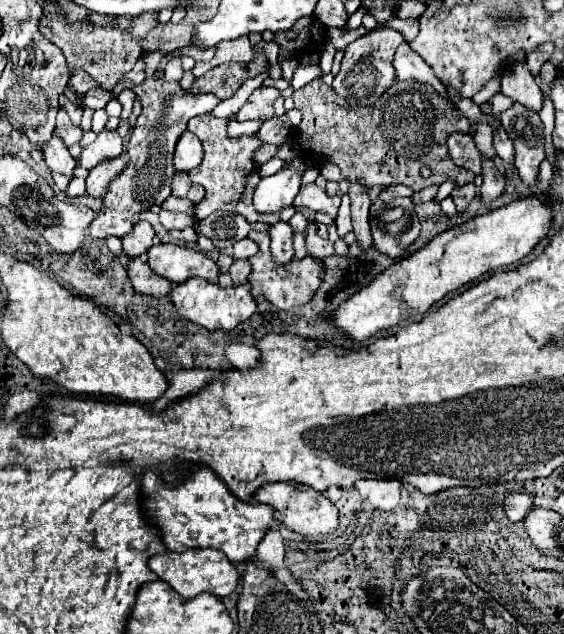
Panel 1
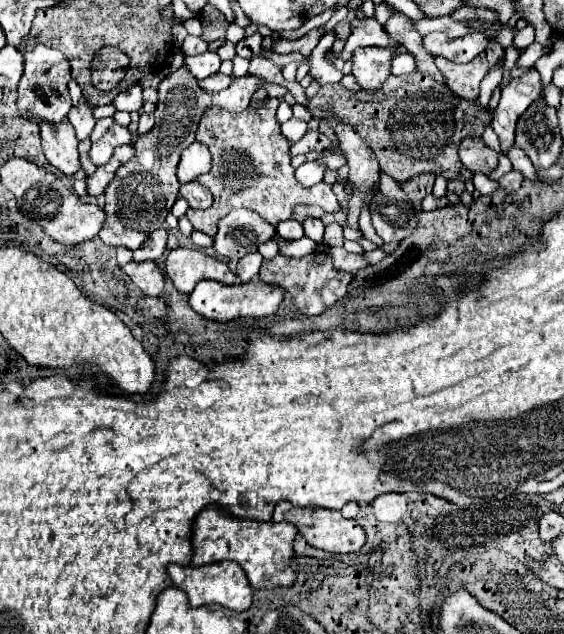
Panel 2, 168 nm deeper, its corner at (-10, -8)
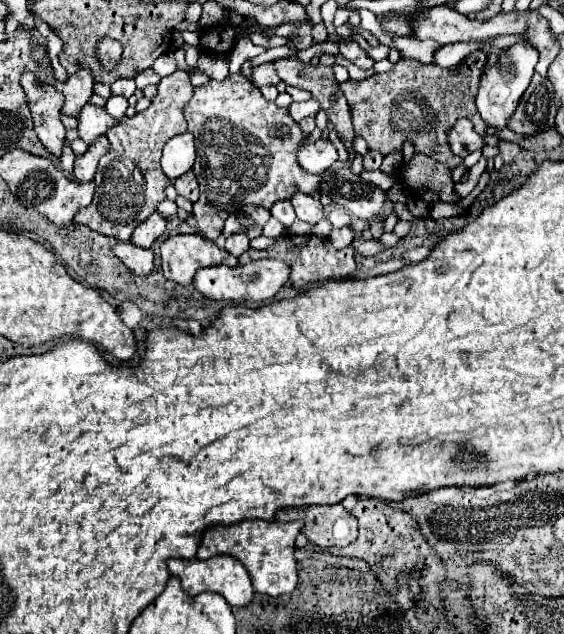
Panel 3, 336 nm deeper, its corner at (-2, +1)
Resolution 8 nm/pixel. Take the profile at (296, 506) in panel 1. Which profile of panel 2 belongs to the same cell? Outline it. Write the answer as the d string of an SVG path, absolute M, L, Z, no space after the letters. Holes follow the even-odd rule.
M280 501L274 507L274 521L288 521L292 523L306 539L308 545L330 551L330 553L352 553L358 551L364 541L366 541L366 533L362 531L362 527L352 521L352 519L344 519L340 515L338 509L324 509L324 507L296 507L288 501Z

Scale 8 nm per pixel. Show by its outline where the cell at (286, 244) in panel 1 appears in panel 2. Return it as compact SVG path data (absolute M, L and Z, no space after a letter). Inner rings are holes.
M294 219L282 221L282 223L276 227L276 231L278 231L278 235L284 237L284 239L300 239L300 237L304 237L302 225L300 225L298 221L294 221Z

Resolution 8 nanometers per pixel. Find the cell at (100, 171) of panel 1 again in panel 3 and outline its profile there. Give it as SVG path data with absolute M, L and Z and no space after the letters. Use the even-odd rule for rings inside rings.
M106 136L96 138L96 142L92 142L92 146L88 146L88 150L82 156L76 156L74 160L74 176L78 182L90 182L94 178L98 160L110 150L110 142Z

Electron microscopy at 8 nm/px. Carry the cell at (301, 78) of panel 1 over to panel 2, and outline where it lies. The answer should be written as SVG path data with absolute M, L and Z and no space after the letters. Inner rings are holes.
M326 33L320 43L316 45L316 49L312 51L312 59L308 59L310 63L310 77L314 81L318 81L320 85L329 83L339 83L344 76L342 71L337 70L332 64L324 61L324 55L326 51L330 51L334 43L334 33Z

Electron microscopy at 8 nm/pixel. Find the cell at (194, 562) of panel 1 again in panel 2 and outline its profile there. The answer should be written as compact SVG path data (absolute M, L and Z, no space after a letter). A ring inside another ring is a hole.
M220 561L220 563L210 563L204 567L180 567L180 565L168 565L166 567L172 583L180 589L186 591L188 601L192 607L208 605L208 603L218 603L224 605L236 613L246 611L252 603L252 589L248 585L248 579L234 561Z

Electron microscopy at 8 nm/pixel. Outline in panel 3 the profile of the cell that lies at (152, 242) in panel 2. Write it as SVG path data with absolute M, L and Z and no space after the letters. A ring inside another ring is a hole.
M154 212L150 218L140 222L140 226L136 226L132 234L132 244L140 248L150 248L164 234L164 230L166 230L166 220L158 212Z

